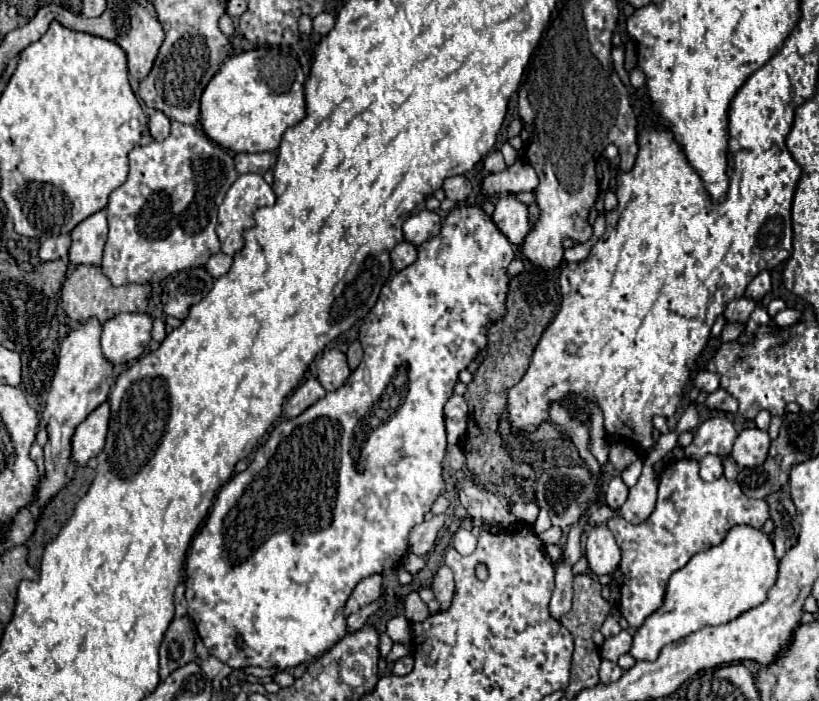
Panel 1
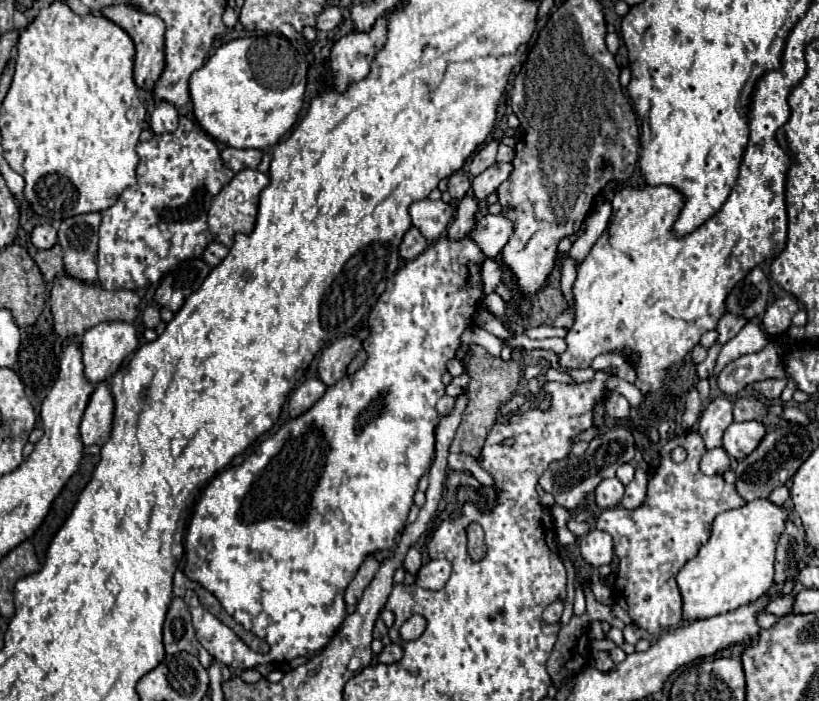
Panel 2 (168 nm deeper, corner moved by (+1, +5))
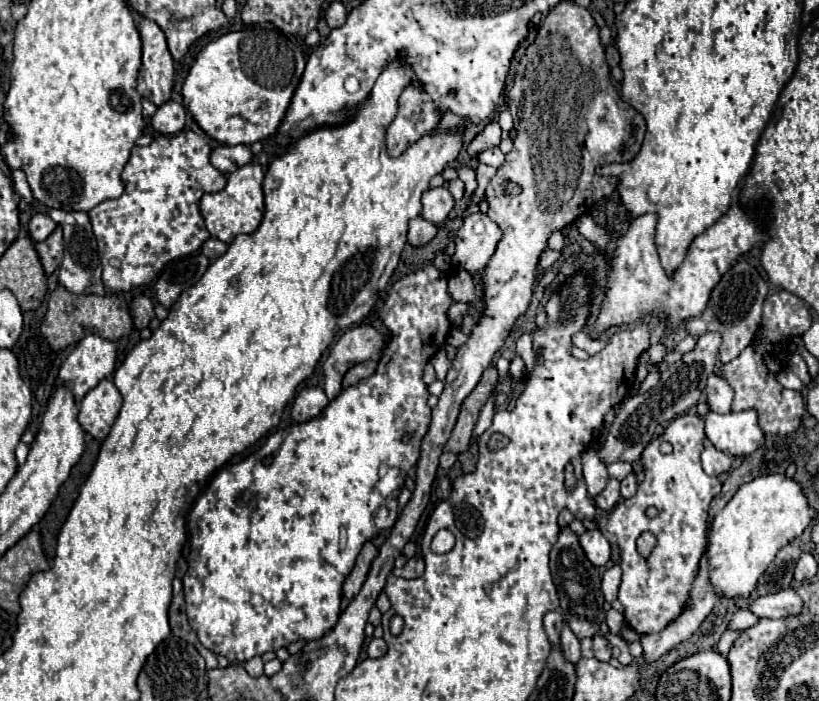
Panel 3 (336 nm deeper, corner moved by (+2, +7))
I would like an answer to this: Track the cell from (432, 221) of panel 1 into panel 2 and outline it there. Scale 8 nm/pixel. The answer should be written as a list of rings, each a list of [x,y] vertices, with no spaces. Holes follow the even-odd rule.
[[[422,199],[422,201],[416,201],[410,205],[412,223],[414,223],[414,227],[418,227],[422,231],[422,235],[428,241],[438,239],[446,231],[452,215],[454,215],[454,207],[450,203],[444,203],[442,199],[438,199],[438,201]]]

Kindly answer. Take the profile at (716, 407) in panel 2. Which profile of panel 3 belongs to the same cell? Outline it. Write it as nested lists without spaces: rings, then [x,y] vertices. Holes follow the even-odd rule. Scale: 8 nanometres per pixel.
[[[709,375],[707,379],[707,387],[705,387],[705,395],[711,401],[711,409],[715,413],[731,413],[731,401],[733,401],[733,389],[729,387],[729,383],[719,377],[719,375]]]

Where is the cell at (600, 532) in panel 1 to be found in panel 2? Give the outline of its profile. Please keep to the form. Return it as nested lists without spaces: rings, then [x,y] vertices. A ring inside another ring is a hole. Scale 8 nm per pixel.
[[[592,529],[588,535],[580,537],[578,547],[580,547],[580,553],[586,559],[586,563],[590,563],[594,567],[608,565],[614,555],[612,537],[600,529]]]

